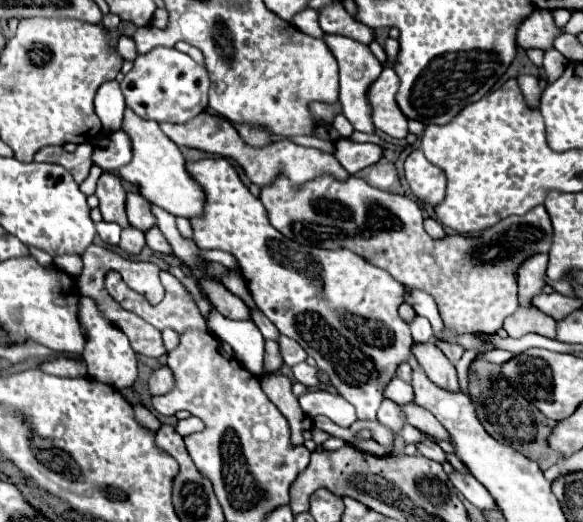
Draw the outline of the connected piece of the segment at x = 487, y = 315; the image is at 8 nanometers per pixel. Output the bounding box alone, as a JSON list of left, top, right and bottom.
[260,175,552,341]

